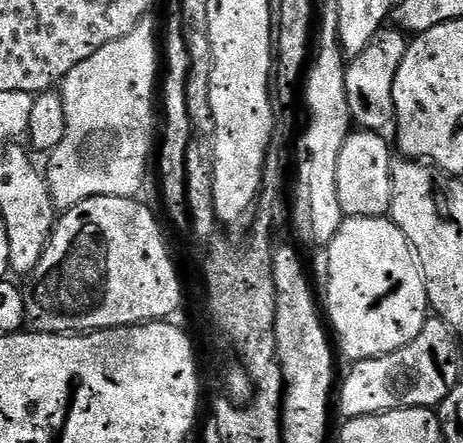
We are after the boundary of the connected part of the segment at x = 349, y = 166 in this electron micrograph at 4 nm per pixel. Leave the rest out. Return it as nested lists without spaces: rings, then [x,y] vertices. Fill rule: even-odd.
[[[357,129],[349,134],[338,156],[338,204],[342,204],[345,218],[383,218],[392,209],[392,163],[394,150],[384,139],[383,133],[375,130]]]

